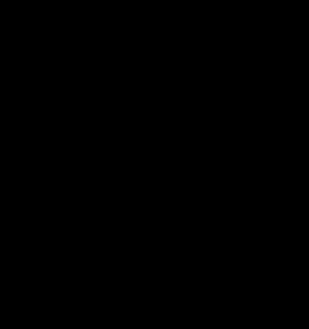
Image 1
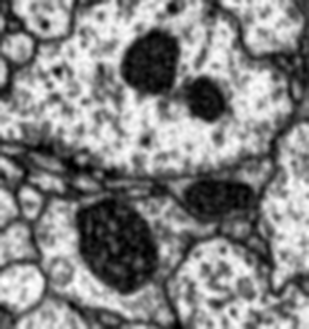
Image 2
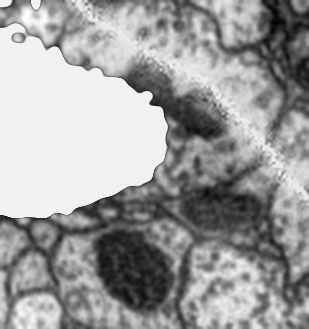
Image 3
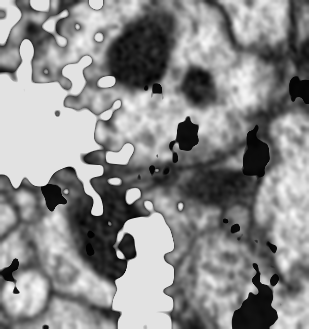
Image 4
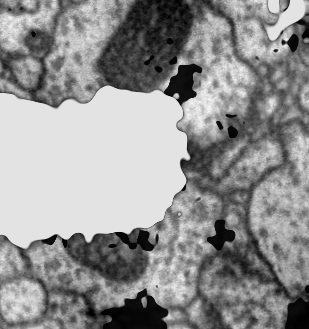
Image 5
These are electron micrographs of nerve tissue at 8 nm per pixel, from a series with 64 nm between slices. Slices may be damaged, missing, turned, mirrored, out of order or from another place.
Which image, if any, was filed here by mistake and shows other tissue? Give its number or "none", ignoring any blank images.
none

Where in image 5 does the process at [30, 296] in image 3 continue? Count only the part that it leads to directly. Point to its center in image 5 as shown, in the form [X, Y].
[20, 300]

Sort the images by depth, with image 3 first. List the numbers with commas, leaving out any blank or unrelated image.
3, 2, 4, 5

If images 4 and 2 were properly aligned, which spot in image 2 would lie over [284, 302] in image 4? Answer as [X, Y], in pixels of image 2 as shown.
[276, 318]

